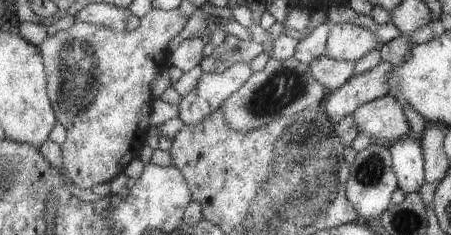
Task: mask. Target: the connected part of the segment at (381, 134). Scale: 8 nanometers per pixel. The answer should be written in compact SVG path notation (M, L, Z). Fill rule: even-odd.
M389 94L383 98L368 102L352 115L355 117L360 132L368 135L373 143L381 143L383 141L396 142L411 132L409 120L405 119L405 110L403 110L402 103L395 94Z

